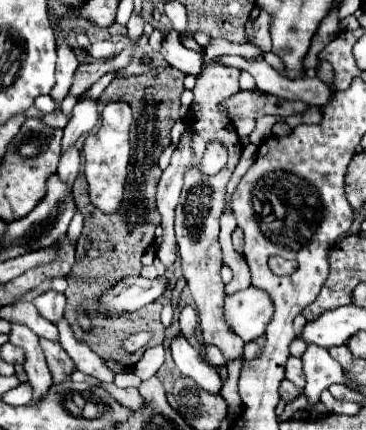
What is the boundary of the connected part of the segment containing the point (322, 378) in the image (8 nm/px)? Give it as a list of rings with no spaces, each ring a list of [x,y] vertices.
[[[308,346],[302,356],[302,368],[306,378],[304,394],[310,400],[310,406],[320,400],[320,394],[330,384],[346,384],[340,364],[328,354],[328,350],[320,346]]]

